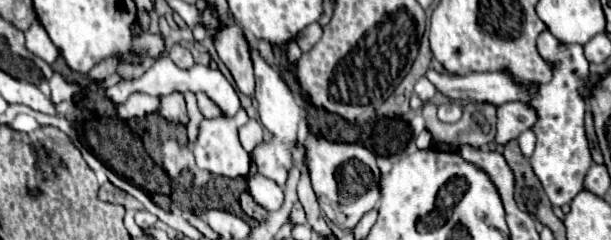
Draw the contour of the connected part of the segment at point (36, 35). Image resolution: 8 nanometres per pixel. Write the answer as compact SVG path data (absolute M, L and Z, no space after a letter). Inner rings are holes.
M36 20L32 26L25 32L26 48L36 54L38 58L42 58L44 62L52 64L58 58L58 48L50 42L48 34L44 32L43 26Z

